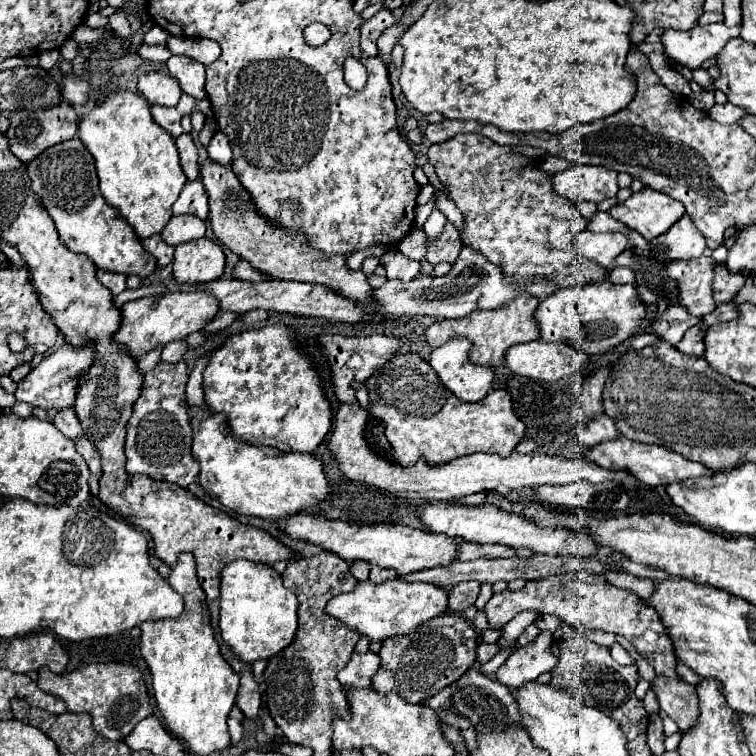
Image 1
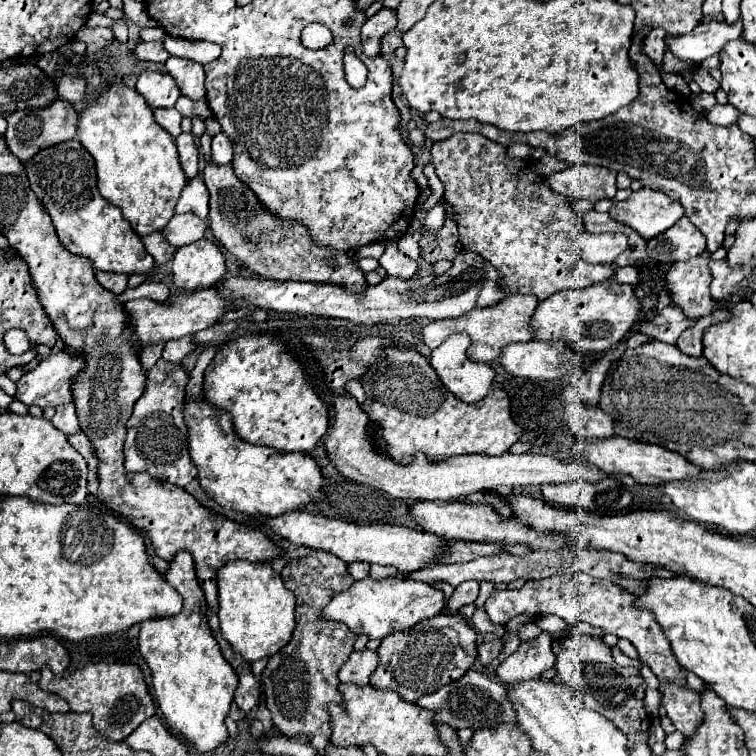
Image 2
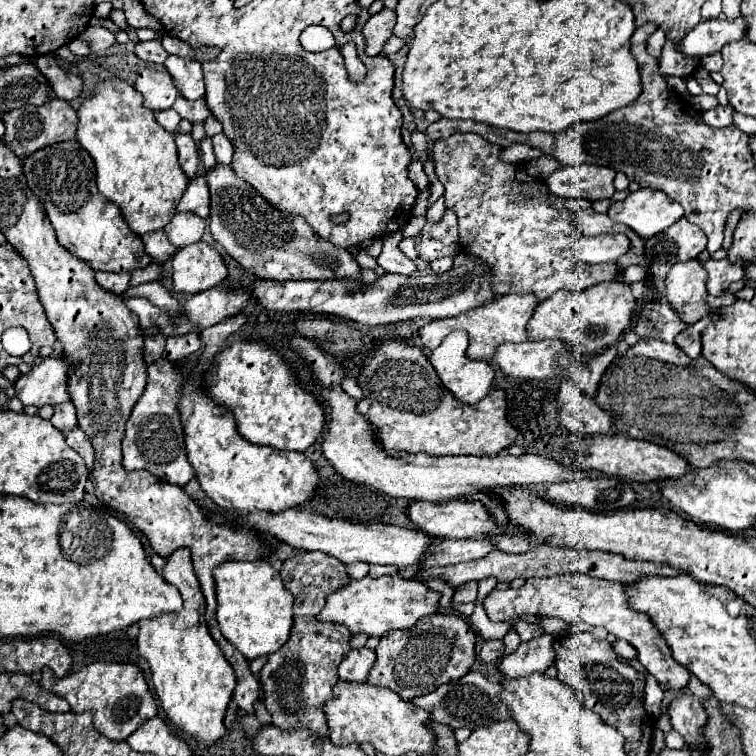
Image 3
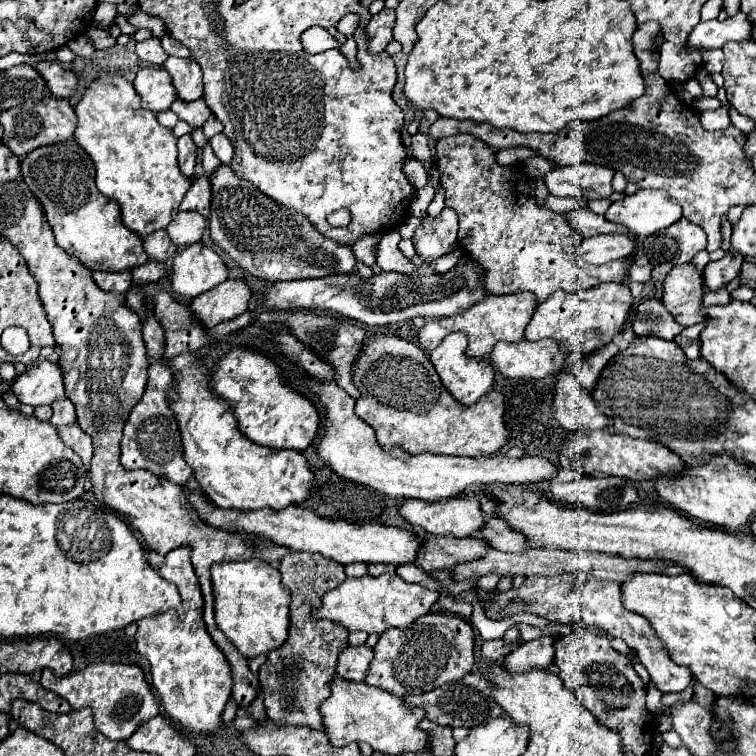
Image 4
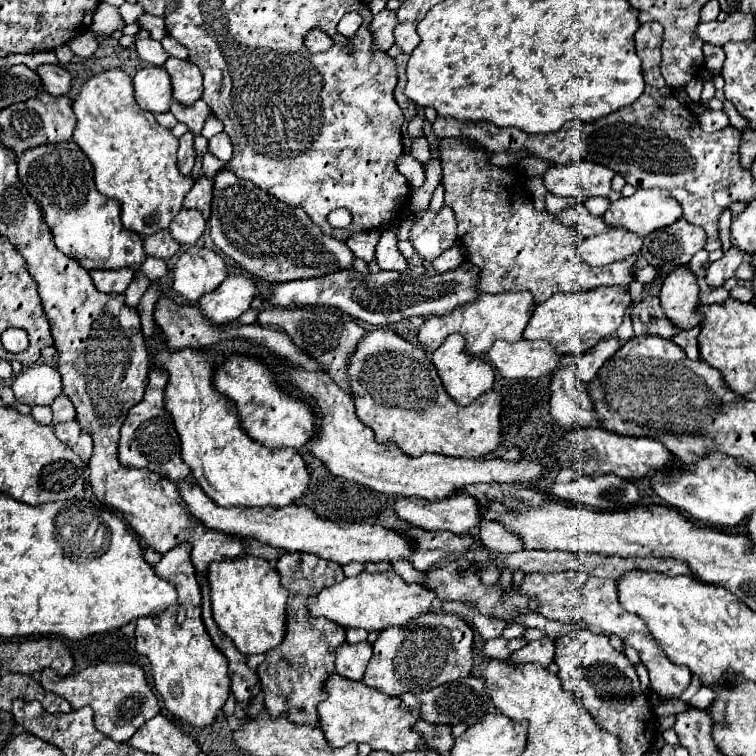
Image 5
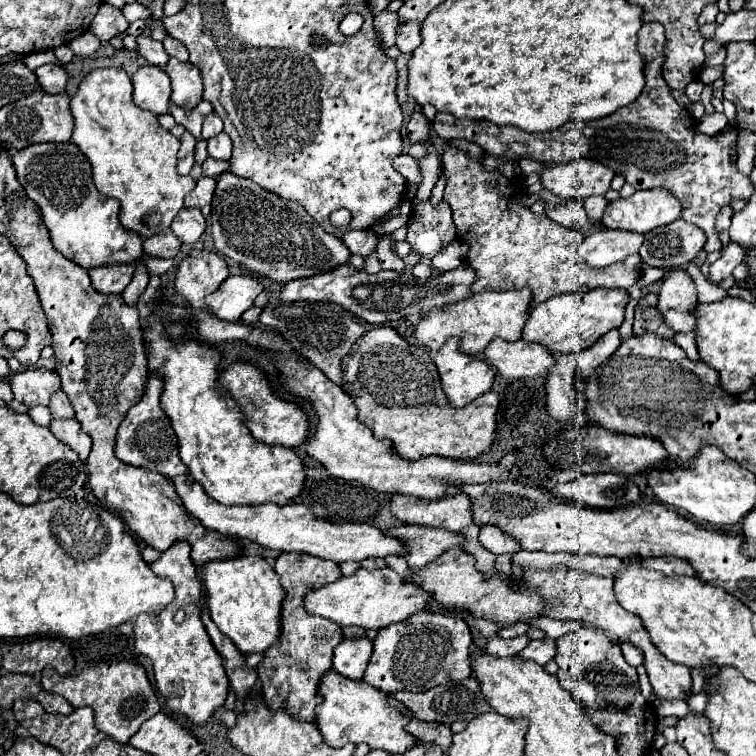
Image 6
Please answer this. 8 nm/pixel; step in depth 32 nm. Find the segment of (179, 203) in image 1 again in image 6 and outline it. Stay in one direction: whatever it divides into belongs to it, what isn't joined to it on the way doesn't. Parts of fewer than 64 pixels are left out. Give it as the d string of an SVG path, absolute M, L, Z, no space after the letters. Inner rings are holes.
M202 176L202 178L196 182L194 190L184 198L184 206L186 206L186 208L198 208L198 210L208 218L208 216L210 216L210 204L212 204L214 184L216 184L214 178Z

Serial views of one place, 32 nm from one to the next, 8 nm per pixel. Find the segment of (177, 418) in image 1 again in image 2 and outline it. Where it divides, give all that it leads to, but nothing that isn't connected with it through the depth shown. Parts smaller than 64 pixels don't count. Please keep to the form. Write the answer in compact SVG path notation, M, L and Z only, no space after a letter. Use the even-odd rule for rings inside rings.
M162 358L146 372L144 394L134 404L134 412L128 420L128 436L124 442L124 466L128 472L148 472L156 480L166 480L182 488L196 478L198 468L194 468L188 452L188 426L184 420L186 384L188 374L184 366L166 362Z

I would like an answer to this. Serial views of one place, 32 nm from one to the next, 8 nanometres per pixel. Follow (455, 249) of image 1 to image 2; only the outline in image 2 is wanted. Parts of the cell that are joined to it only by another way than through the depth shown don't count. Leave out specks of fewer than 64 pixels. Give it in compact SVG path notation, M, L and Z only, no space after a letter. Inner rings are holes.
M446 218L442 230L438 230L436 234L424 236L424 242L420 242L420 248L422 248L422 258L430 264L436 264L440 260L454 262L456 254L462 250L456 222Z

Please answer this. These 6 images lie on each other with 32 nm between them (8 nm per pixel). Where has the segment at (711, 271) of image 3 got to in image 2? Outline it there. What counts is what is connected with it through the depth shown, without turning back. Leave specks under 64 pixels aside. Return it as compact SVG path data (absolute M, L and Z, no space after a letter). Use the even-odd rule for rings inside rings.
M712 260L710 272L712 272L710 292L712 292L712 298L718 302L728 300L734 292L734 286L744 280L744 272L734 272L734 268L728 268L726 260L722 260L722 262Z

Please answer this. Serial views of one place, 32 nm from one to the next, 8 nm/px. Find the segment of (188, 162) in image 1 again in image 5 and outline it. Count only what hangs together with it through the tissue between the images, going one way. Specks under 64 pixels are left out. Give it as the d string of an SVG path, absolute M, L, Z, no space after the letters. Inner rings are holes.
M186 132L180 138L180 146L178 146L178 168L184 176L190 176L192 168L194 168L194 160L196 160L196 150L194 150L194 138L190 132Z

